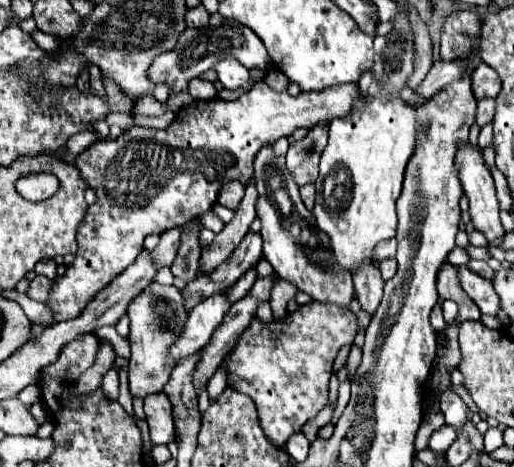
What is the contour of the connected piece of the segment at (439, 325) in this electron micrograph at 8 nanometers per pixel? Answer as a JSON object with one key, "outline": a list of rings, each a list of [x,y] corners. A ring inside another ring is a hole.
{"outline":[[[436,305],[436,307],[432,309],[430,325],[432,325],[434,333],[442,333],[442,331],[448,327],[448,325],[446,325],[446,321],[444,321],[444,317],[442,317],[442,307],[440,307],[440,305]]]}

